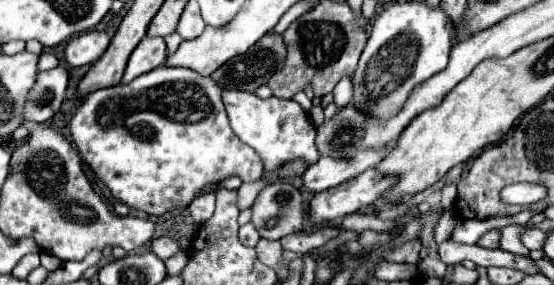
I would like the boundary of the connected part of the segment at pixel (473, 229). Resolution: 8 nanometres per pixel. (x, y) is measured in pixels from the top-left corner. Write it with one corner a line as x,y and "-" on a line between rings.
466,219
466,221
458,221
456,229
452,233
452,237
456,237
456,241
460,243
478,243
478,239
490,231
500,227
500,223
496,223
496,219
486,219
486,221
478,221
478,219

